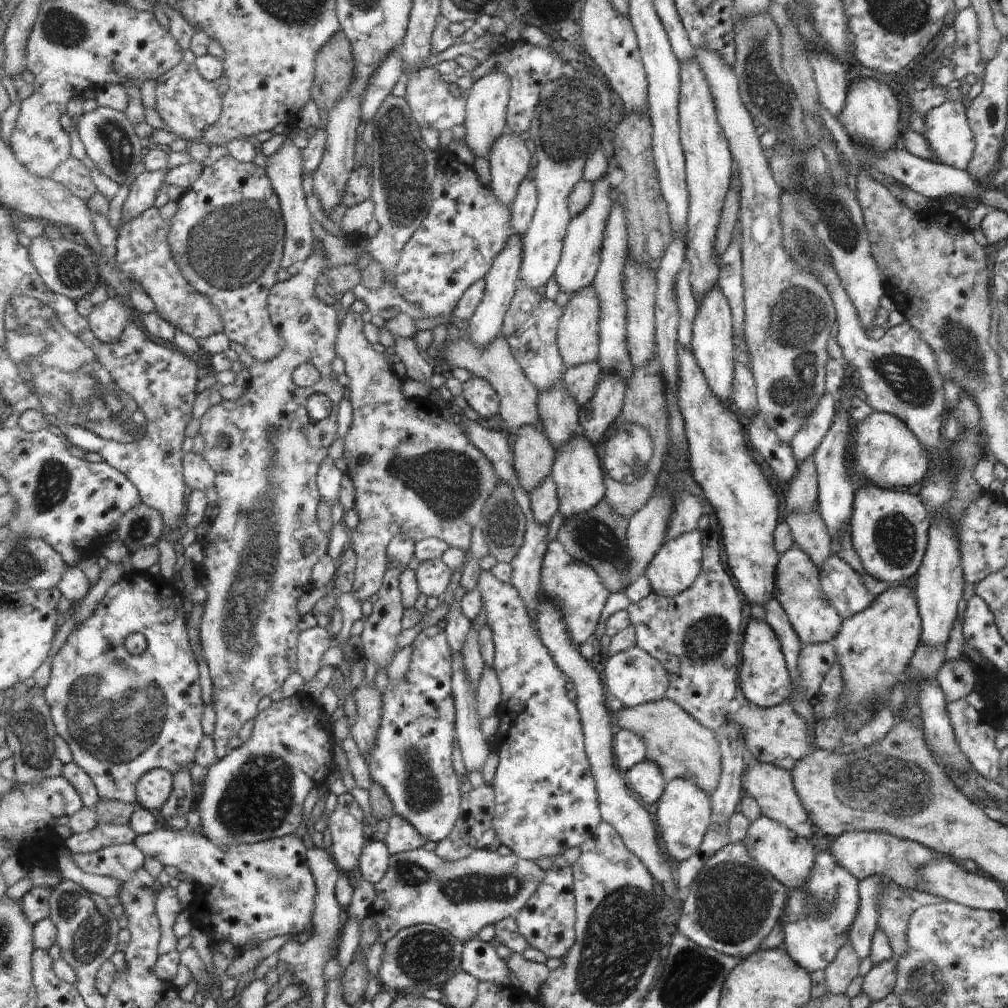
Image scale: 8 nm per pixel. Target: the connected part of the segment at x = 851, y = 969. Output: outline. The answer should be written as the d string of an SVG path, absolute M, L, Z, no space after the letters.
M851 944L845 945L823 971L826 994L845 995L850 984L859 976L859 964Z

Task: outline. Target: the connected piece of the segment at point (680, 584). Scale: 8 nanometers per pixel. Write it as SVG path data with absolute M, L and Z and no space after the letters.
M698 529L689 531L678 539L668 541L649 565L644 576L650 580L657 594L664 597L676 597L694 587L695 582L698 581L702 558L701 532Z

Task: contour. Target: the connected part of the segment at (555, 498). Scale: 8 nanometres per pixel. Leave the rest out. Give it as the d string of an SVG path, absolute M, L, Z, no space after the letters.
M549 477L531 494L535 520L542 525L550 525L561 510L559 489L555 479Z

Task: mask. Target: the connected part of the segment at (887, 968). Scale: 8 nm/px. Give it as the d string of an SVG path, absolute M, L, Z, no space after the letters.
M893 959L883 964L873 966L863 978L862 992L872 1003L882 1001L893 992L895 984L895 965Z

